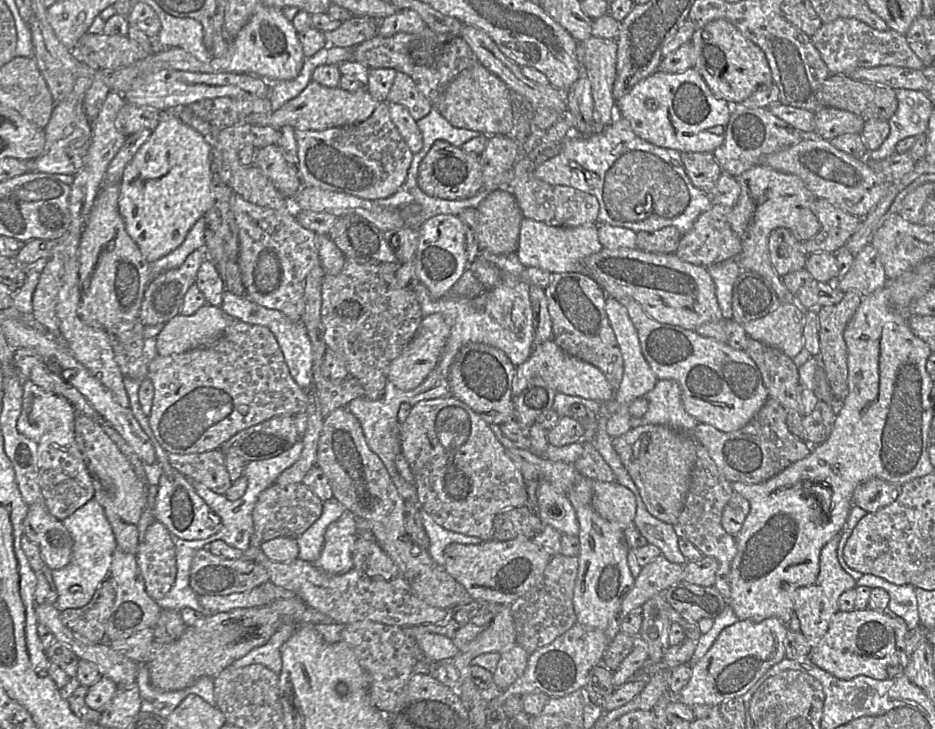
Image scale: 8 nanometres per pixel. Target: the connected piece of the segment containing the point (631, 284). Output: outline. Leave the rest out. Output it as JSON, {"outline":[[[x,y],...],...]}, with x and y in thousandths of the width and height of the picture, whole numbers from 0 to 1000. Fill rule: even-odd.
{"outline":[[[644,339],[641,346],[626,355],[625,372],[645,396],[648,406],[661,413],[681,414],[696,436],[706,443],[743,453],[750,444],[773,439],[772,427],[766,410],[765,390],[756,368],[733,359],[722,347],[704,348],[683,340],[651,342]]]}

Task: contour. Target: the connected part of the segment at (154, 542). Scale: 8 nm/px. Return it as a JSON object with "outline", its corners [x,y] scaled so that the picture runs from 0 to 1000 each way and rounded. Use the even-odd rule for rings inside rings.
{"outline":[[[165,715],[157,723],[144,765],[157,815],[165,823],[174,820],[186,802],[189,775],[187,745],[173,717]]]}

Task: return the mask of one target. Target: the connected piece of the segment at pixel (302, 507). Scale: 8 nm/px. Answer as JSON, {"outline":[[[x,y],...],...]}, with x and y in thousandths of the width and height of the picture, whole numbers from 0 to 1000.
{"outline":[[[323,661],[309,665],[292,663],[277,678],[272,694],[272,730],[280,743],[296,737],[318,738],[342,709],[344,697],[345,689]]]}

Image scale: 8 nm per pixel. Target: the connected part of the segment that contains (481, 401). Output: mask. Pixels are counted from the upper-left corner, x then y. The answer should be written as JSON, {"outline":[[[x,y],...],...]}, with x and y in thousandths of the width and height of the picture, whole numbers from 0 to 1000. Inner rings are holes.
{"outline":[[[501,471],[492,477],[479,509],[481,542],[502,557],[520,580],[536,583],[550,576],[550,543],[548,525],[552,503],[535,479],[517,471]]]}

